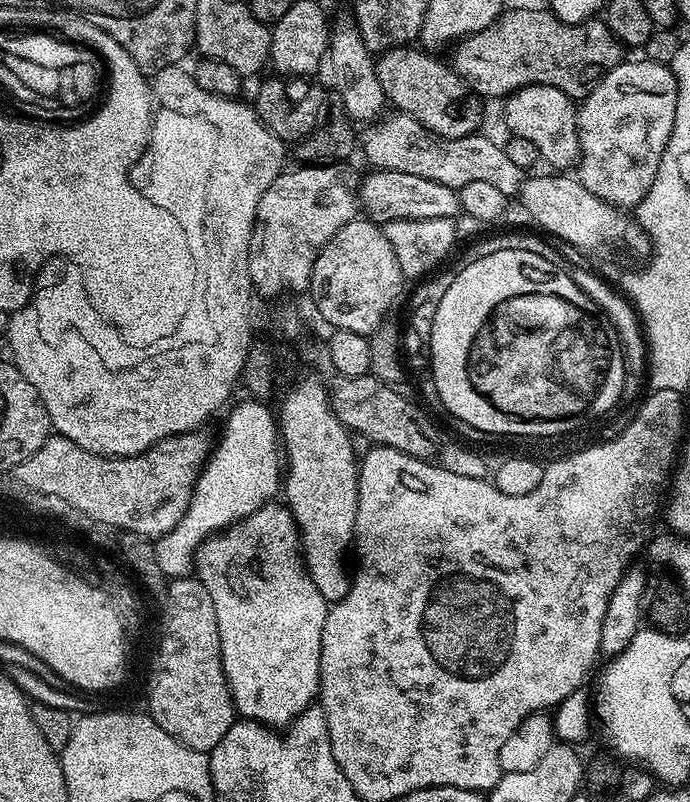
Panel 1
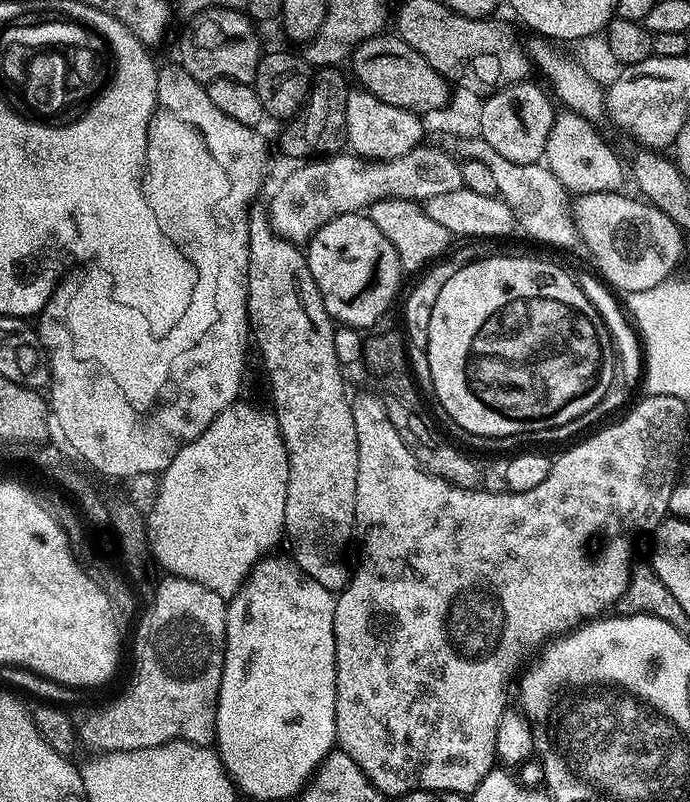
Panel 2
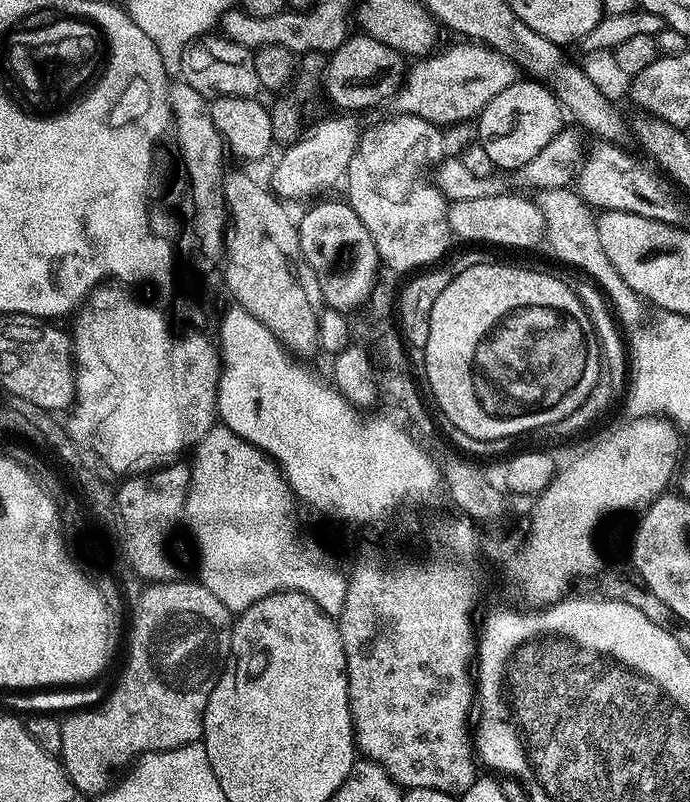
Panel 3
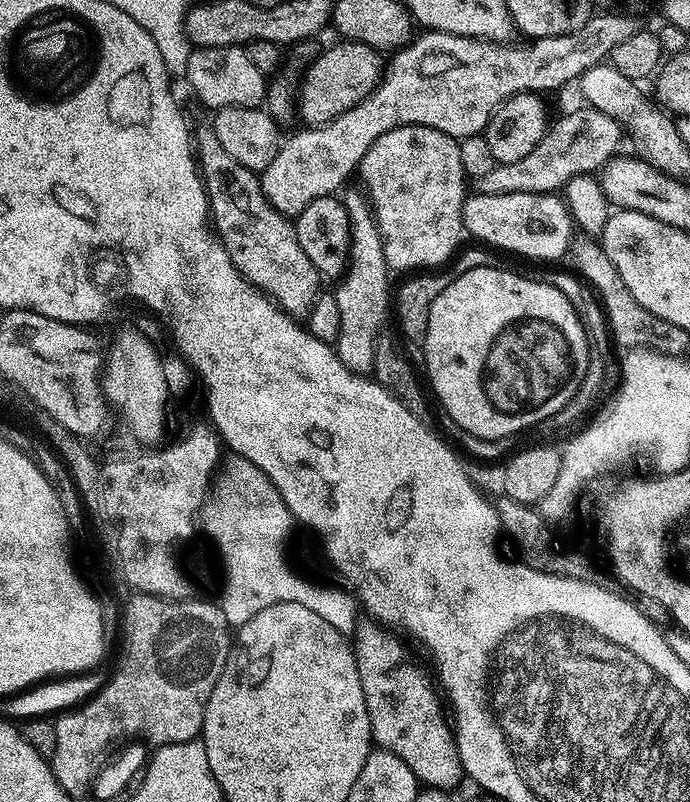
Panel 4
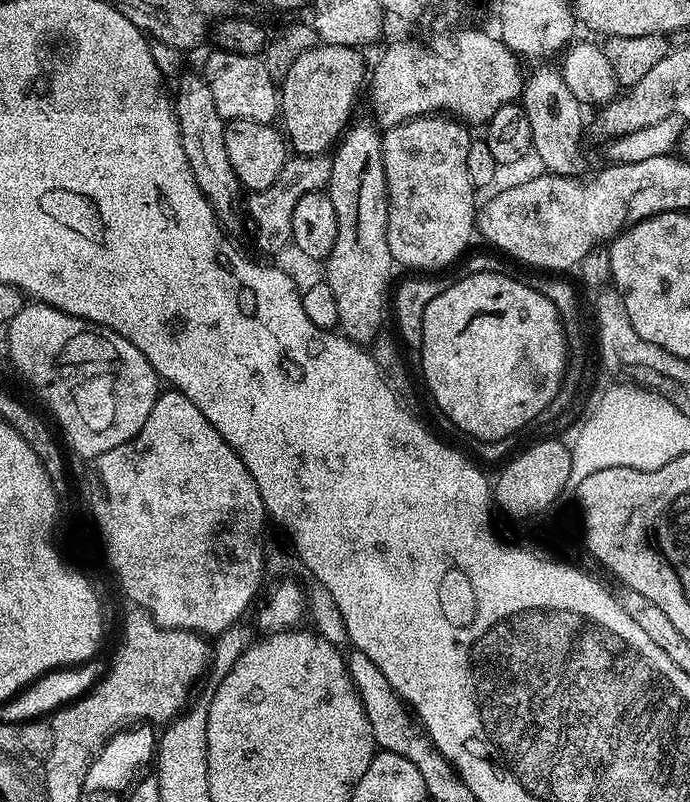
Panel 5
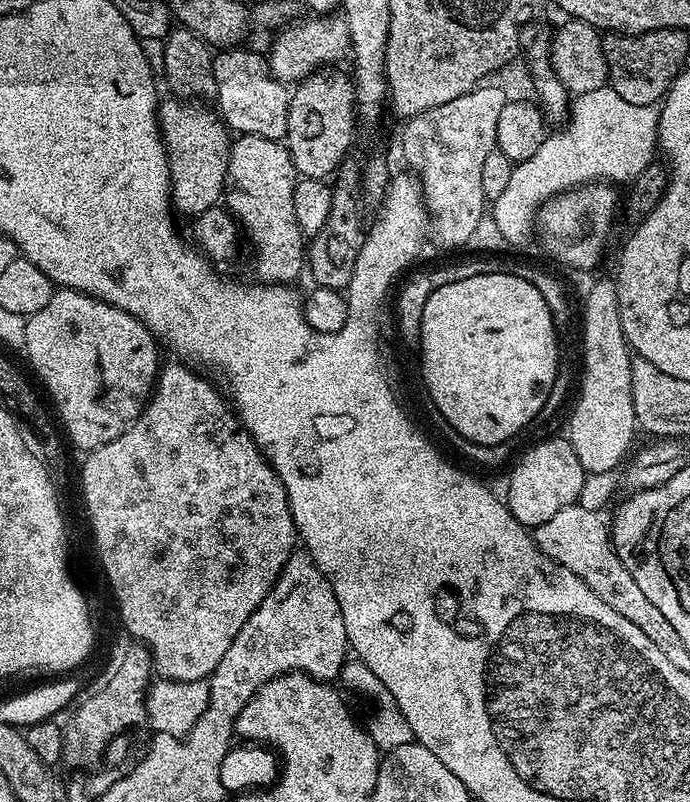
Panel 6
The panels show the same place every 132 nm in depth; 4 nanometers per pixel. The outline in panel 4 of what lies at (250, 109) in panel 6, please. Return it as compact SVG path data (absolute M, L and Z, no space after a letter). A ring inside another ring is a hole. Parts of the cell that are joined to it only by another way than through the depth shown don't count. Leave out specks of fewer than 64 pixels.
M243 47L231 48L197 48L188 52L190 62L186 66L188 84L196 91L196 96L211 110L242 106L259 108L266 100L266 76L250 62Z

